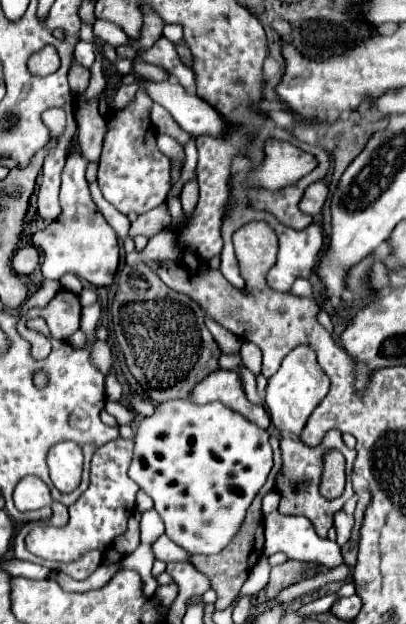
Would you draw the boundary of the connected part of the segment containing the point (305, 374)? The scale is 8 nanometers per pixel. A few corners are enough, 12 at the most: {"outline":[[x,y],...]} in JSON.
{"outline":[[310,345],[294,347],[268,379],[266,409],[296,433],[328,393]]}

